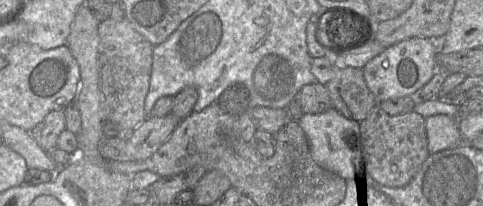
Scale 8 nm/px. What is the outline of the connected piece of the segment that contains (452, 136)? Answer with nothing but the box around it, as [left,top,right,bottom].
[426,114,461,154]

